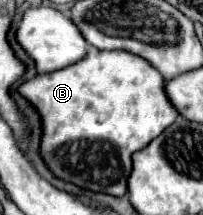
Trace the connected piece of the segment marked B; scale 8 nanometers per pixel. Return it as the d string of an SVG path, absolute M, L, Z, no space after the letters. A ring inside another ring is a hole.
M88 47L86 57L78 63L46 75L36 75L34 79L24 81L18 87L18 93L36 107L42 119L42 141L38 151L50 173L80 189L114 197L126 193L126 181L132 171L132 153L146 147L180 115L164 93L164 77L158 75L150 63L126 51L98 51L96 47Z

